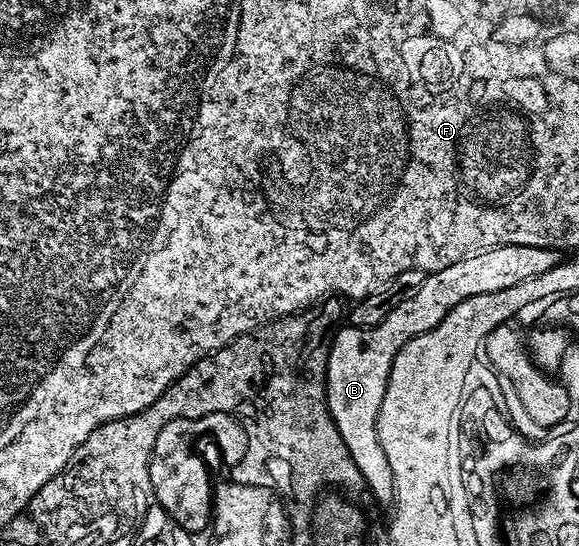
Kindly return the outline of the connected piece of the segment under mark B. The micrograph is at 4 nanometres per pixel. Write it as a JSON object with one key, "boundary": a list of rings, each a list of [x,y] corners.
{"boundary":[[[497,245],[493,249],[483,249],[459,263],[451,263],[451,267],[428,274],[423,287],[419,287],[411,299],[399,303],[399,307],[395,307],[395,311],[391,311],[391,315],[379,324],[360,331],[341,327],[332,334],[324,379],[329,396],[329,415],[337,424],[337,435],[343,439],[346,453],[355,459],[355,467],[359,467],[359,475],[374,501],[392,502],[397,486],[395,477],[391,475],[391,463],[387,463],[387,457],[383,455],[377,434],[379,407],[387,391],[395,355],[399,355],[408,341],[431,331],[450,311],[459,307],[459,303],[471,299],[471,295],[487,295],[491,291],[503,291],[503,287],[515,287],[515,283],[523,283],[543,275],[543,271],[551,271],[551,267],[561,264],[562,260],[558,250],[547,247]]]}

